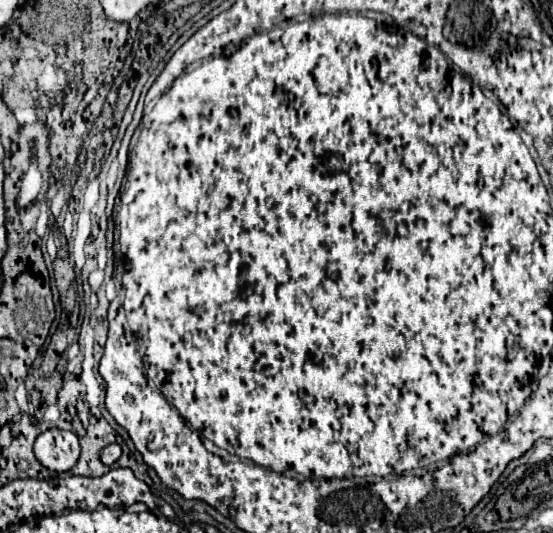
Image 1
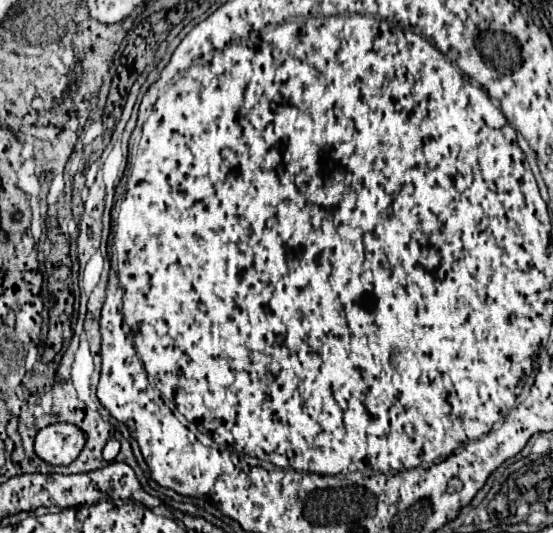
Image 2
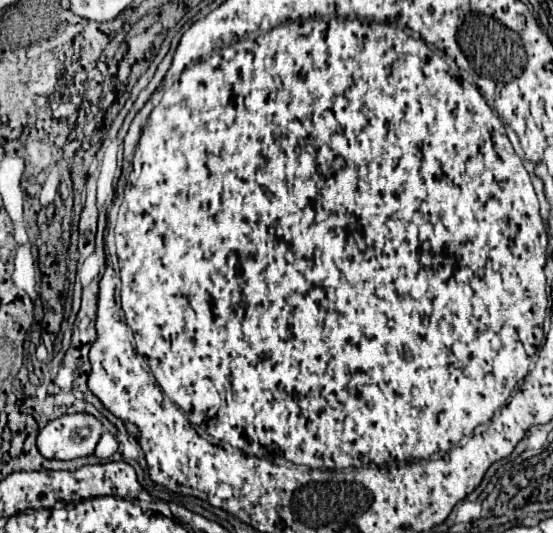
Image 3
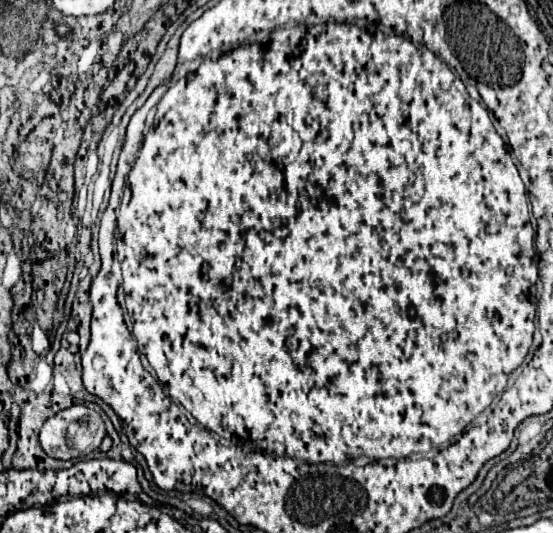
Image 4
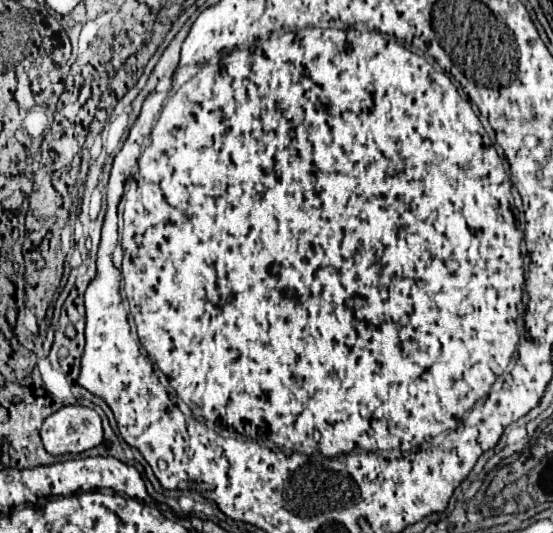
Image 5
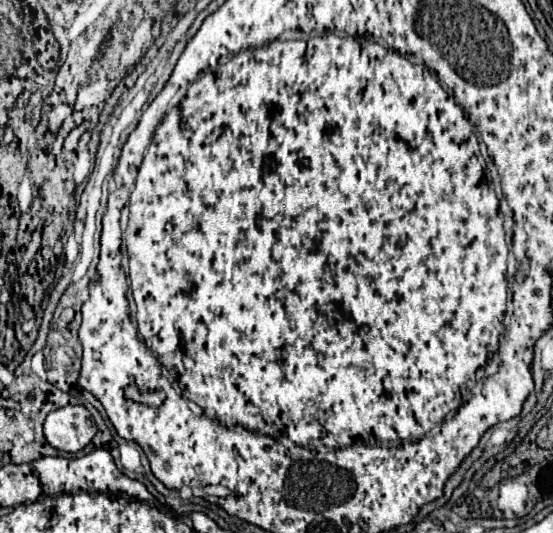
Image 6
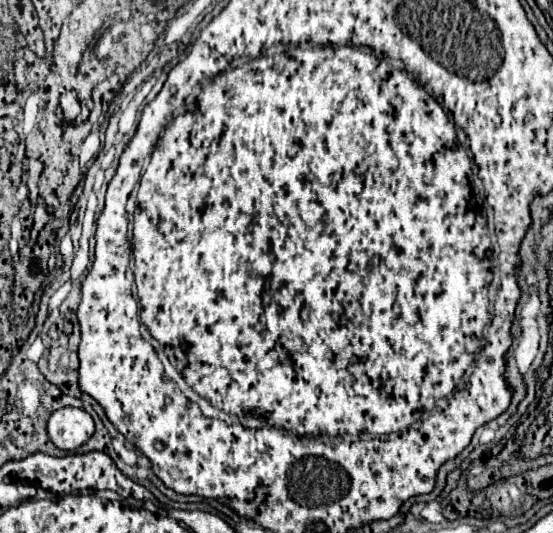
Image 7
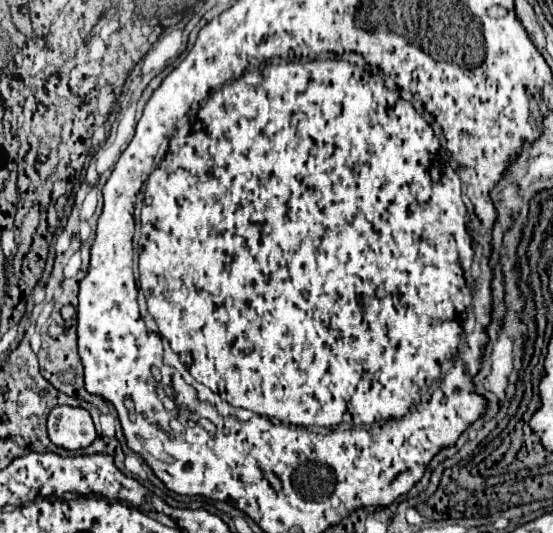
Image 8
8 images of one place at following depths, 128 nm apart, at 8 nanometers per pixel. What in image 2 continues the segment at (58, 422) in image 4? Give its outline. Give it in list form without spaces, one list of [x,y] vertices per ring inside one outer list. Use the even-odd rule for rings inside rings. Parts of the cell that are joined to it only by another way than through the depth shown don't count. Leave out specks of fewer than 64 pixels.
[[[52,424],[36,434],[34,450],[38,458],[54,466],[68,466],[84,448],[84,434],[72,424]]]

